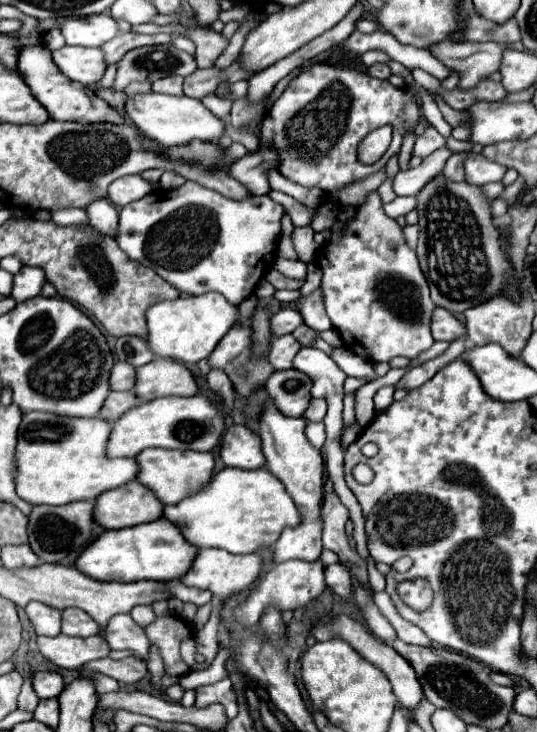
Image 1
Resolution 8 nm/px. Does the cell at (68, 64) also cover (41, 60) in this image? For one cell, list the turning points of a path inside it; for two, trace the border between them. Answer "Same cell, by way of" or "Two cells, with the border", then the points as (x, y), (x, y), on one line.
Two cells, with the border (52, 52), (53, 62), (69, 80), (74, 80), (76, 83), (81, 83), (83, 86), (91, 87), (94, 90)

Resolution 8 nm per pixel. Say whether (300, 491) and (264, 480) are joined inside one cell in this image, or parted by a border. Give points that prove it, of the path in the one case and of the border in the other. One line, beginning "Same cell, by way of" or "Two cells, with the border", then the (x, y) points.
Two cells, with the border (265, 466), (273, 476), (276, 476), (283, 483), (287, 492), (291, 494), (291, 498), (295, 501), (300, 514), (299, 524), (285, 528)

